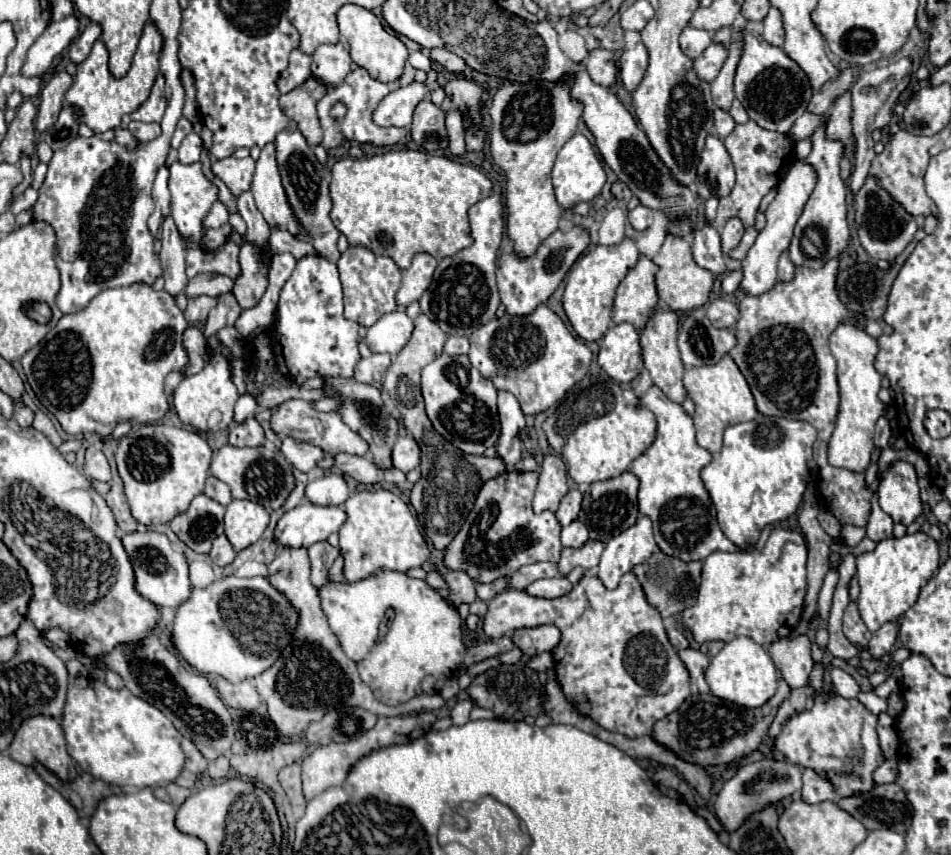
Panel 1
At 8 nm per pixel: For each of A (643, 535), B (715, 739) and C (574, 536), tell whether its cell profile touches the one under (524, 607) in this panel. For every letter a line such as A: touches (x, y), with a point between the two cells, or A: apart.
A: touches (605, 586)
B: touches (670, 713)
C: apart

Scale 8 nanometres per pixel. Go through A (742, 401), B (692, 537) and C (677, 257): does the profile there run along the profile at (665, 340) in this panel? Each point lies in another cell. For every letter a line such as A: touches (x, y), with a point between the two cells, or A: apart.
A: touches (683, 384)
B: touches (666, 396)
C: touches (672, 310)

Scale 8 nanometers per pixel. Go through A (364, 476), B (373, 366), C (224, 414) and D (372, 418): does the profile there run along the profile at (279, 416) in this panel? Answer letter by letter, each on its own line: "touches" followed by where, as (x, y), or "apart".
A: touches (351, 454)
B: apart
C: apart
D: touches (354, 430)

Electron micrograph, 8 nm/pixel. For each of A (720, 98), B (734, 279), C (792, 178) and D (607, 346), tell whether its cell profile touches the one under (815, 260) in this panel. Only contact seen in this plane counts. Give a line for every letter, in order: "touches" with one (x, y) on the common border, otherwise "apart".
A: apart
B: apart
C: touches (806, 199)
D: apart

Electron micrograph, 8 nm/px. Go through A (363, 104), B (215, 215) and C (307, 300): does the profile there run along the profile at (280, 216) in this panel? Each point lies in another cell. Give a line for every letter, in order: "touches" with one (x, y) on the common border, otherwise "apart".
A: apart
B: apart
C: apart

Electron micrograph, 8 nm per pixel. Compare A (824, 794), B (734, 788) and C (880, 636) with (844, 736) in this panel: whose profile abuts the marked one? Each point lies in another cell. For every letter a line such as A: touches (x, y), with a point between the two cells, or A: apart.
A: touches (823, 778)
B: touches (790, 761)
C: apart

